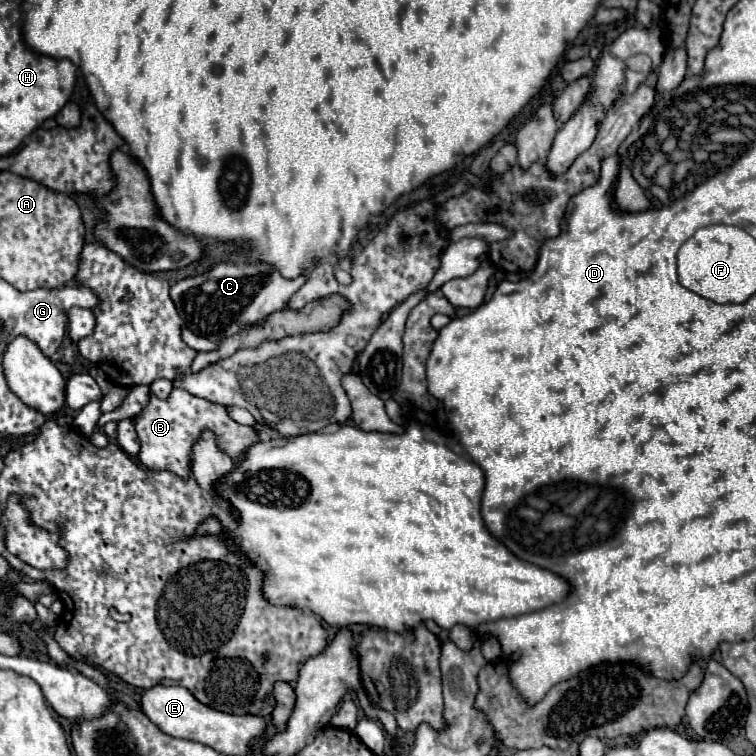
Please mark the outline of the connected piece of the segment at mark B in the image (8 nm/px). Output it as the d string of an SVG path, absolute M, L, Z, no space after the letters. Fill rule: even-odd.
M175 388L169 400L159 400L157 396L151 396L143 412L133 418L133 424L139 434L139 442L141 442L141 452L139 452L141 464L149 470L173 472L179 478L187 478L191 474L191 448L201 438L203 430L211 430L215 438L219 438L219 450L231 456L235 464L243 462L247 450L255 442L259 442L257 430L251 426L237 424L229 416L225 406L195 398L181 388Z

